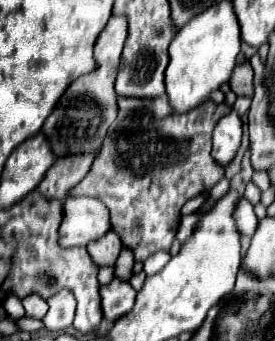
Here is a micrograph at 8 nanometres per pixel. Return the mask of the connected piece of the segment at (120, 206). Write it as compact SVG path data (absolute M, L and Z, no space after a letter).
M165 94L157 98L117 98L117 106L119 106L117 120L109 128L109 136L105 138L103 148L95 158L91 172L73 190L69 190L69 196L73 198L93 196L101 200L111 212L111 226L119 234L123 246L127 246L133 252L135 262L143 262L159 250L169 252L171 242L175 238L175 230L179 228L181 206L189 198L203 194L205 182L209 192L213 184L217 184L223 178L223 166L211 158L211 132L217 120L225 116L231 108L227 108L225 104L215 104L211 100L205 100L201 106L195 108L195 128L193 128L193 122L189 120L181 122L183 116L171 110L169 98Z

